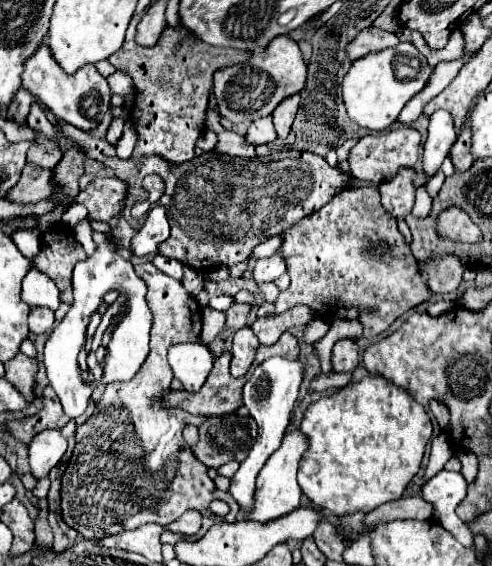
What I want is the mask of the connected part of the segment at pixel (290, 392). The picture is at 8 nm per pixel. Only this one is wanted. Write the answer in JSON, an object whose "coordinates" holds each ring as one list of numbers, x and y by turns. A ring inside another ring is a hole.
{"coordinates":[[267,358,265,362,261,362,251,378,247,380,245,388,243,388,243,404,249,410,251,418,257,422,259,426,259,434,255,444,249,450,249,456,241,462,237,474,231,478,231,496,237,500,237,504,249,512,253,510,253,494,255,494,255,480,259,470,265,466,267,458,281,446,281,438,283,432,291,420,291,412,295,408,295,400,299,394,299,384,303,380,303,364,297,360,285,360,285,358]]}

